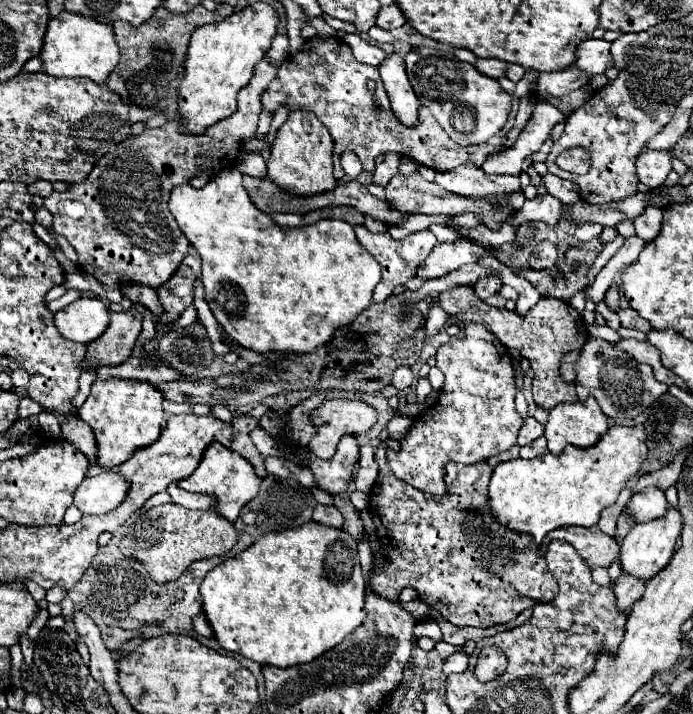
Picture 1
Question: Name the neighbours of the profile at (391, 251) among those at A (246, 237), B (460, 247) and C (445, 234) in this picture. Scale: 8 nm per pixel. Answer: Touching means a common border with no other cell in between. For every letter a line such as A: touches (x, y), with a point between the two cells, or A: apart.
A: touches (373, 258)
B: touches (425, 259)
C: touches (433, 234)

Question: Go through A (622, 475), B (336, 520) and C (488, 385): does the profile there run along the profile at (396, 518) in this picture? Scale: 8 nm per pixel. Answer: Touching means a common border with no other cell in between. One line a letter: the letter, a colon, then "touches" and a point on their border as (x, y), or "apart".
A: touches (519, 533)
B: apart
C: touches (442, 476)

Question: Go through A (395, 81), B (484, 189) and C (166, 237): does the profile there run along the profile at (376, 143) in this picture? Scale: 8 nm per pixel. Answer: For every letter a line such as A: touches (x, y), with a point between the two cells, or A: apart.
A: touches (391, 107)
B: touches (459, 167)
C: touches (270, 82)

